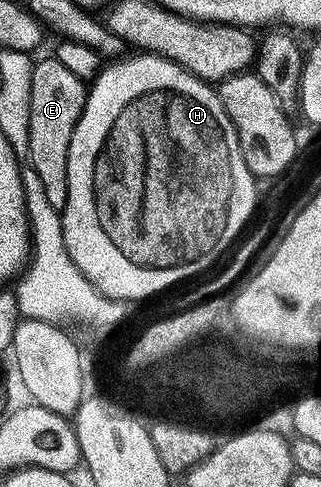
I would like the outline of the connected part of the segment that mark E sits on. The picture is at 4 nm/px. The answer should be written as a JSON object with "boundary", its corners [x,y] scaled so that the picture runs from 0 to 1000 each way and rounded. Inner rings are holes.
{"boundary":[[[146,111],[137,123],[106,125],[103,177],[90,193],[90,333],[128,363],[140,407],[153,407],[153,417],[187,431],[206,423],[215,398],[215,292],[265,226],[274,187],[274,175],[262,164],[240,160],[240,152],[224,152],[187,123],[171,121],[168,113]]]}

